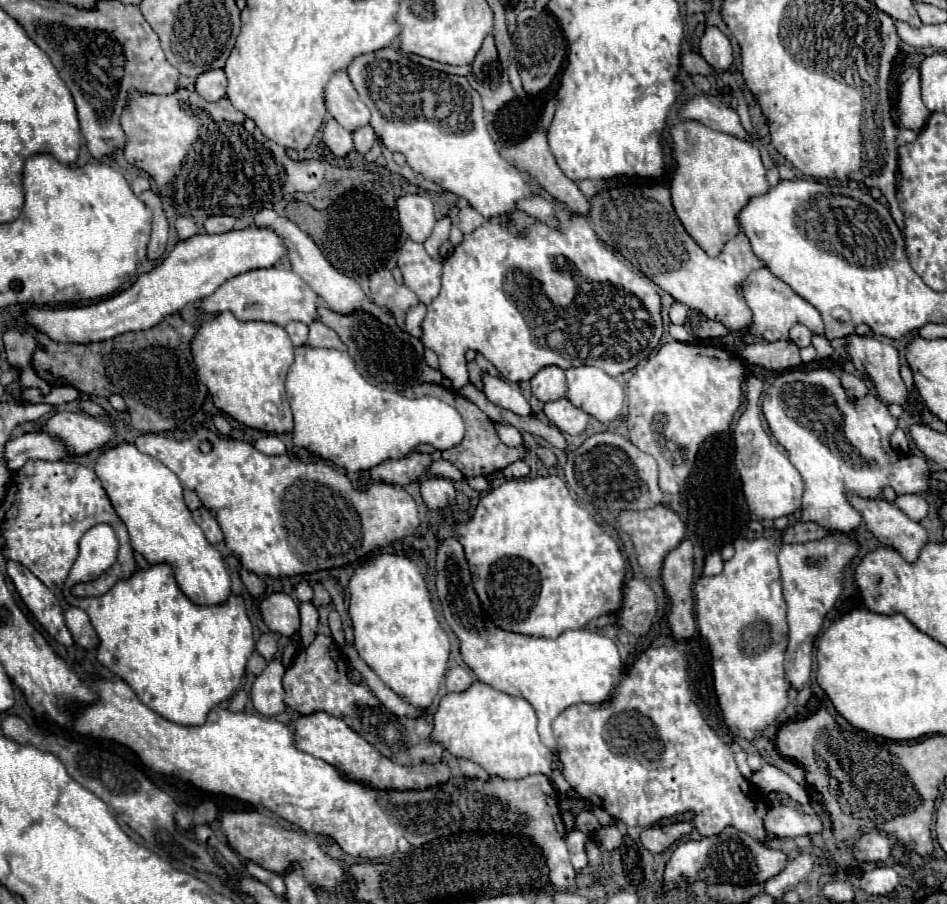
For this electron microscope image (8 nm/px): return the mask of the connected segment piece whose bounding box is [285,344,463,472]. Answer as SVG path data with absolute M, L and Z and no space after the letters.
M295 348L295 362L285 380L287 398L295 418L293 444L305 448L347 472L371 470L373 466L403 458L419 444L447 450L463 440L463 420L459 412L433 396L405 398L371 386L355 368L347 350L335 348Z

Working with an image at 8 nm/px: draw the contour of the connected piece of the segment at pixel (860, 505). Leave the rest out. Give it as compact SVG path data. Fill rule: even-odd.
M853 498L851 504L861 512L867 528L881 544L895 548L907 562L915 562L919 558L919 552L929 542L929 534L919 522L913 522L883 498Z

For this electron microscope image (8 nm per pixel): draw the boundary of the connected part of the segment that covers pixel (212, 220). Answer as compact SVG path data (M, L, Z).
M209 216L205 222L205 230L207 234L221 234L221 232L229 232L235 226L235 218L233 216Z

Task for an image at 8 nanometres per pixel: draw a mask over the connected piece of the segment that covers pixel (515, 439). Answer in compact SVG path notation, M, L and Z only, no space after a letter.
M495 424L495 432L497 432L499 440L503 444L507 444L507 446L519 446L523 442L519 430L513 428L513 426L499 426L499 424Z

